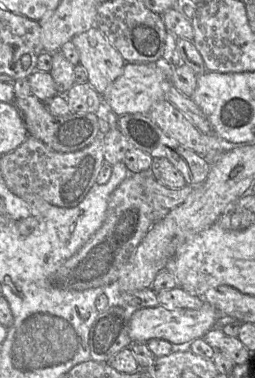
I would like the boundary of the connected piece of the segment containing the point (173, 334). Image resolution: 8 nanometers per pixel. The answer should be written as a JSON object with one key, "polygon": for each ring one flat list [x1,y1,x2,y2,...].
{"polygon":[[208,302,199,309,177,308,168,309,159,304,156,307,145,307,135,310,129,322,129,336,133,342,147,342,153,338,169,341,174,345,174,350,188,350,188,345,195,339,211,330,220,313]]}

